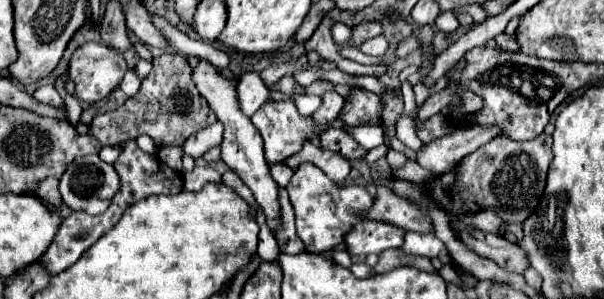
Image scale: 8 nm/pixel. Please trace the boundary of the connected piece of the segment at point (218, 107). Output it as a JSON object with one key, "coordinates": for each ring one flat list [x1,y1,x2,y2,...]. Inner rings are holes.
{"coordinates":[[199,62,199,66,193,70,193,78,195,78,195,86,197,90,207,98,207,102,211,102,211,108,215,110,217,118,223,122,225,126,225,134,223,134,223,142,221,142,221,160,247,184,247,188,253,192,255,202,259,204,259,208,263,210,265,218,267,218,267,226,269,230,275,234,281,228,281,206,279,206,279,184,271,178,269,174,269,164,263,156,263,138,259,134,259,130,251,124,251,120,241,112,239,102,237,102,237,92,235,92,235,82,227,82,227,78,219,78,219,74,215,74,215,66,211,62]]}

